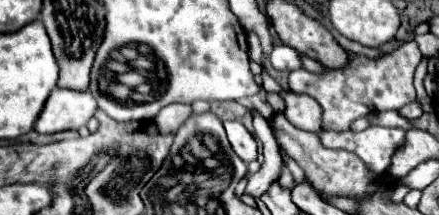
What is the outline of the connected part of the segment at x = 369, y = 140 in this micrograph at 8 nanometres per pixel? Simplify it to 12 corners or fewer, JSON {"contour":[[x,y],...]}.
{"contour":[[370,126],[362,132],[320,132],[326,148],[356,154],[380,176],[406,130]]}

